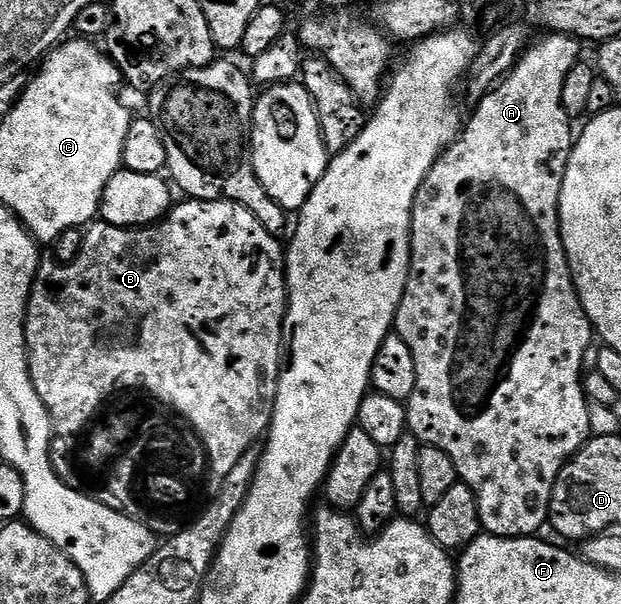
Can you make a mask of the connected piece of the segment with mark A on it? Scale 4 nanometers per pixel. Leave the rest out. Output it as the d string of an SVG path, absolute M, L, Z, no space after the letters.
M563 33L545 35L542 41L535 41L522 52L517 64L484 97L476 102L477 110L470 117L468 114L460 137L442 152L441 156L437 158L437 162L431 167L431 171L427 171L427 175L423 179L423 183L413 200L411 231L409 232L409 274L407 275L405 290L403 291L403 299L399 303L397 314L393 320L393 329L401 336L403 343L407 343L407 347L411 347L411 355L415 358L415 391L410 395L405 410L409 420L408 432L412 433L422 445L434 445L439 447L439 451L447 451L447 455L451 455L460 484L471 487L471 491L475 495L477 506L479 507L479 519L481 520L482 530L490 537L531 537L540 534L542 532L540 529L546 528L549 520L549 504L551 503L551 495L553 494L553 488L557 482L559 471L567 461L571 460L581 450L591 436L589 432L590 402L587 400L583 388L583 370L585 369L585 356L594 344L595 334L593 332L593 324L589 322L588 315L583 311L583 303L579 299L577 288L573 285L573 273L569 269L569 260L565 254L563 239L561 238L561 212L559 211L563 175L567 171L567 163L569 162L569 156L573 150L575 140L574 122L569 118L567 111L563 107L563 82L567 79L567 71L571 71L571 67L575 67L582 60L581 48L583 48L583 45L578 38L567 37Z

